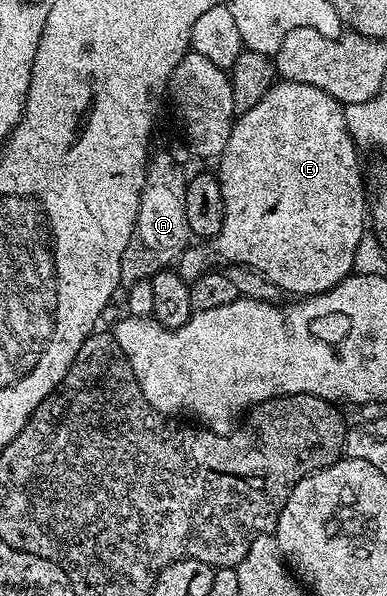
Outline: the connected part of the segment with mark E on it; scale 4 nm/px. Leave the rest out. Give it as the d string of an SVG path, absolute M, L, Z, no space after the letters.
M282 80L276 82L252 106L252 110L241 113L235 119L232 126L232 134L228 138L228 146L224 146L221 156L217 157L216 175L220 182L220 190L224 194L224 226L220 234L216 237L218 252L226 259L227 265L243 264L245 268L250 268L253 272L258 272L265 280L272 282L277 288L281 288L283 293L294 298L305 298L315 296L321 292L326 292L330 288L335 288L345 276L354 272L354 259L356 258L356 245L360 243L360 238L368 232L368 188L362 185L362 164L358 161L360 149L354 143L352 134L346 125L346 113L343 105L339 104L336 98L332 98L324 90L316 86L304 86L300 82Z

